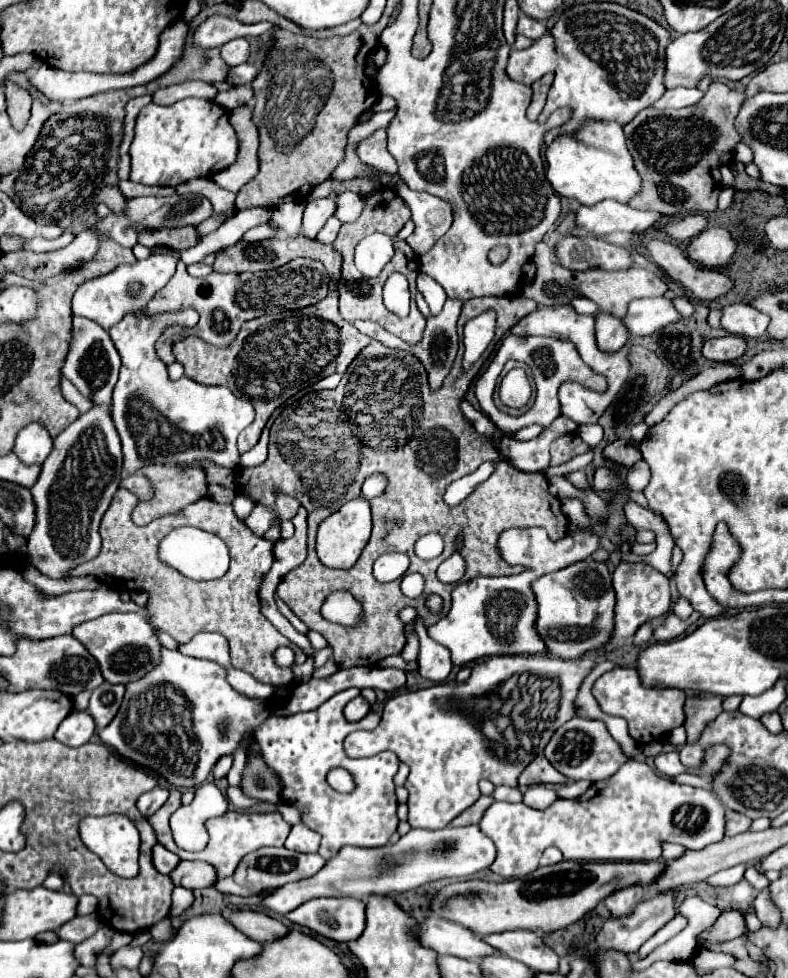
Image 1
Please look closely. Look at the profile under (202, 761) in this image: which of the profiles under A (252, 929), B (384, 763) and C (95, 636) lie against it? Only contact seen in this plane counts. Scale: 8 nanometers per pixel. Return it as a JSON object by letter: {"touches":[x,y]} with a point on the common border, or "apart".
{"A":"apart","B":{"touches":[260,723]},"C":{"touches":[150,670]}}

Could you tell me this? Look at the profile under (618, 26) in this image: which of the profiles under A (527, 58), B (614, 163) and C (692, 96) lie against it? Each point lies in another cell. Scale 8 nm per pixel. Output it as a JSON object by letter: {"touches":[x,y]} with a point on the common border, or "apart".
{"A":{"touches":[555,51]},"B":{"touches":[582,122]},"C":{"touches":[659,97]}}

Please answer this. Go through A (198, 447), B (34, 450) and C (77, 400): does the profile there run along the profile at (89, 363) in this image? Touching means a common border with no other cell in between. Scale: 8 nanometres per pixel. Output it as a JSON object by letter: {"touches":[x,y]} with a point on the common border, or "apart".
{"A":{"touches":[111,400]},"B":{"touches":[49,453]},"C":{"touches":[80,393]}}

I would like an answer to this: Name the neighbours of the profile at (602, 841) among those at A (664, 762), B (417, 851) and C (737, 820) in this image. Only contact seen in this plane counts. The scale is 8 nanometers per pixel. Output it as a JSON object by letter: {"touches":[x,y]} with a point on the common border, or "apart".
{"A":{"touches":[659,773]},"B":{"touches":[492,841]},"C":{"touches":[725,823]}}

